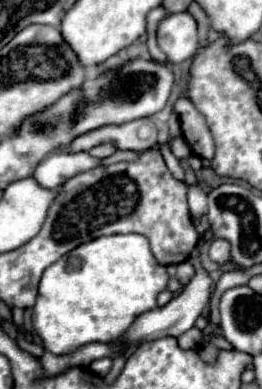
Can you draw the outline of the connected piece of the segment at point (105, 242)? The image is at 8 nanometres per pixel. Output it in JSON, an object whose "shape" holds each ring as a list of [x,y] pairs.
{"shape":[[[106,235],[92,239],[50,267],[44,269],[40,285],[38,285],[38,299],[32,307],[32,321],[34,329],[40,335],[44,349],[54,355],[72,353],[74,349],[88,345],[88,343],[112,343],[126,333],[126,329],[134,323],[134,319],[146,311],[156,309],[156,295],[168,287],[168,273],[166,267],[156,263],[148,239],[144,235]]]}

